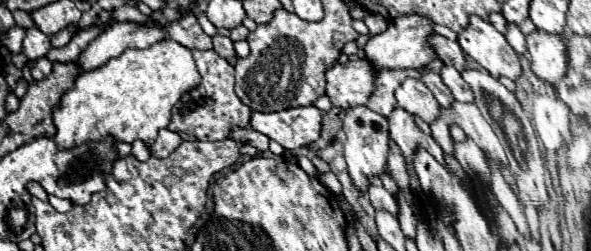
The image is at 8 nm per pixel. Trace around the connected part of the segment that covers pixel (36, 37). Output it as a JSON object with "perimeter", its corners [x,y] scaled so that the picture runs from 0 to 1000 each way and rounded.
{"perimeter":[[[47,112],[44,120],[44,143],[41,143],[41,223],[47,239],[61,239],[61,231],[78,223],[85,191],[88,191],[85,151],[74,127],[68,127],[64,112]]]}

